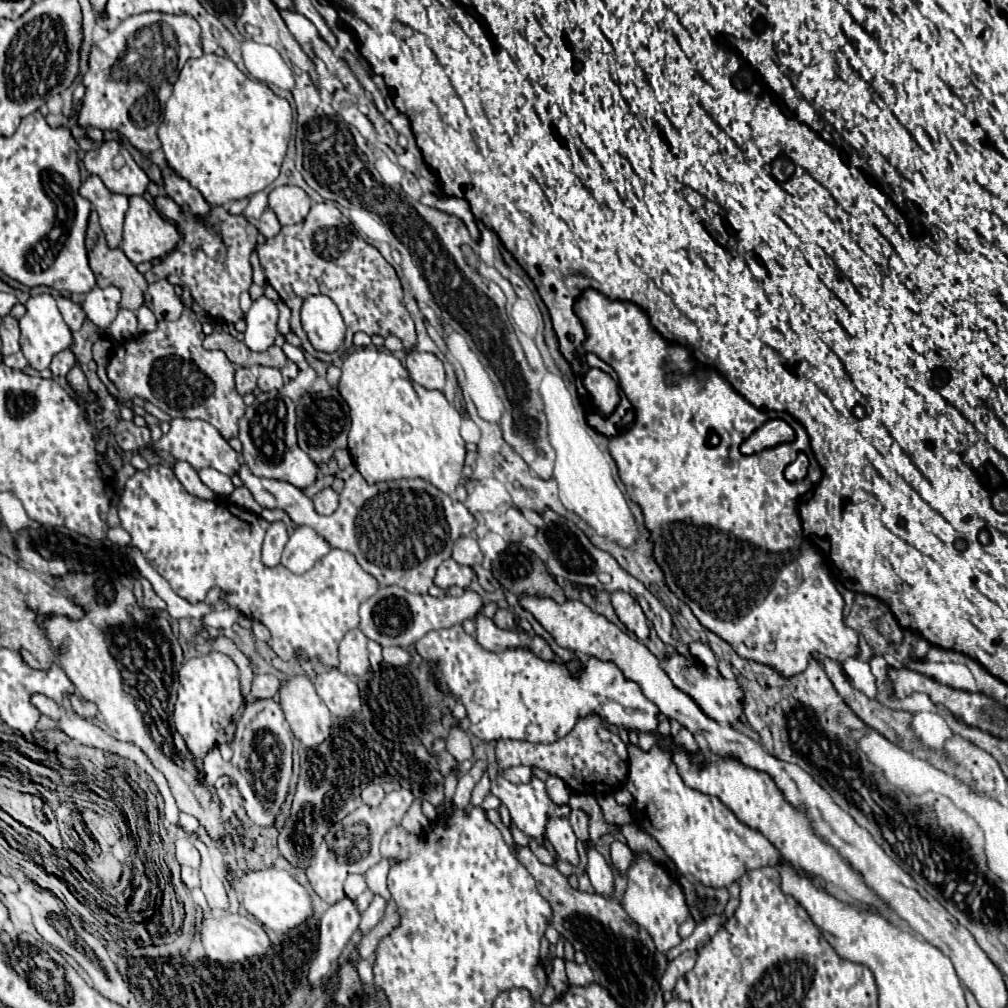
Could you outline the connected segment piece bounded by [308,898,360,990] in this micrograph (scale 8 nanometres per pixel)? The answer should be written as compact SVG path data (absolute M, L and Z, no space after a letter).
M350 898L332 904L320 918L320 942L316 958L308 970L308 986L312 990L320 988L324 978L330 974L332 964L340 958L350 936L358 930L360 914Z

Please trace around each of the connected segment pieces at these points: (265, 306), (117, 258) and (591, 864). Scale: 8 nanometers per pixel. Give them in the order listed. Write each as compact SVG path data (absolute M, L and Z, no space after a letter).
M266 296L254 300L252 308L244 316L246 320L244 344L254 352L268 350L274 344L274 338L278 336L276 318L278 318L278 308L272 300L268 300Z
M92 212L90 214L90 222L88 222L88 232L86 232L86 250L88 250L88 260L92 262L92 272L96 276L96 282L100 288L106 288L106 286L116 286L120 288L122 292L122 300L120 300L120 306L122 308L128 308L132 312L136 312L142 304L144 304L144 292L148 288L144 276L136 270L136 266L126 258L126 254L116 248L116 250L110 250L106 246L106 240L104 240L104 234L100 230L100 224L98 224L98 214Z
M588 850L586 874L598 894L606 898L614 898L614 872L598 850Z

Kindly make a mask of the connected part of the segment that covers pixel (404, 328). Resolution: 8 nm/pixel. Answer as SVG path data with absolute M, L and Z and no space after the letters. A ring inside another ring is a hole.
M330 202L314 204L302 224L284 226L274 238L256 244L256 250L268 284L290 306L292 332L302 340L302 348L314 358L322 362L336 362L352 346L352 336L358 330L366 332L368 336L378 334L384 338L392 334L402 340L404 348L408 350L414 348L416 344L414 322L408 310L404 308L402 302L404 292L394 268L382 258L382 254L374 246L366 244L362 238L354 234L354 228L350 226L348 218L344 218L334 204ZM310 294L332 296L334 304L344 316L346 338L342 348L332 354L318 352L304 334L300 310L302 300Z

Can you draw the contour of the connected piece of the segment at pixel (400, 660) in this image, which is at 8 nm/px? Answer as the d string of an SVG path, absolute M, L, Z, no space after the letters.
M386 646L382 648L384 654L384 662L392 664L392 666L406 666L410 662L410 656L406 650L402 650L400 646Z

